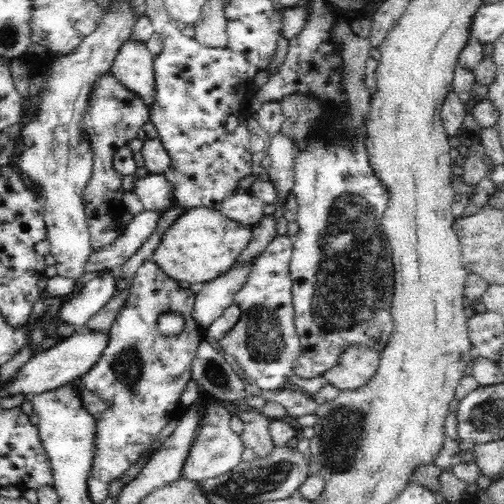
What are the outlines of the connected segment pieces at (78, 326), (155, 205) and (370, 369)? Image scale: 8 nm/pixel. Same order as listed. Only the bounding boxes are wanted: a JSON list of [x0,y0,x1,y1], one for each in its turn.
[[59,271,116,331],[132,173,174,211],[323,344,380,390]]

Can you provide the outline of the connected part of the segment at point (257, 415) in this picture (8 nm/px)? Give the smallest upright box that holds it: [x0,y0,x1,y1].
[238,407,276,456]

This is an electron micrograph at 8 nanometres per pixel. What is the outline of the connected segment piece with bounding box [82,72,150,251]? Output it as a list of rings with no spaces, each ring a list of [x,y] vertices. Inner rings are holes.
[[[111,72],[98,78],[82,118],[86,137],[90,139],[90,149],[94,153],[92,176],[82,196],[93,251],[102,251],[112,245],[126,231],[126,226],[122,226],[120,222],[126,212],[122,202],[125,194],[122,188],[123,176],[114,168],[114,155],[119,148],[134,140],[138,136],[138,130],[149,120],[149,108],[143,104],[142,99],[124,88]]]

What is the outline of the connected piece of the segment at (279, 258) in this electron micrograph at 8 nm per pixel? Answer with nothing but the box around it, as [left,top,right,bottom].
[219,236,302,390]

